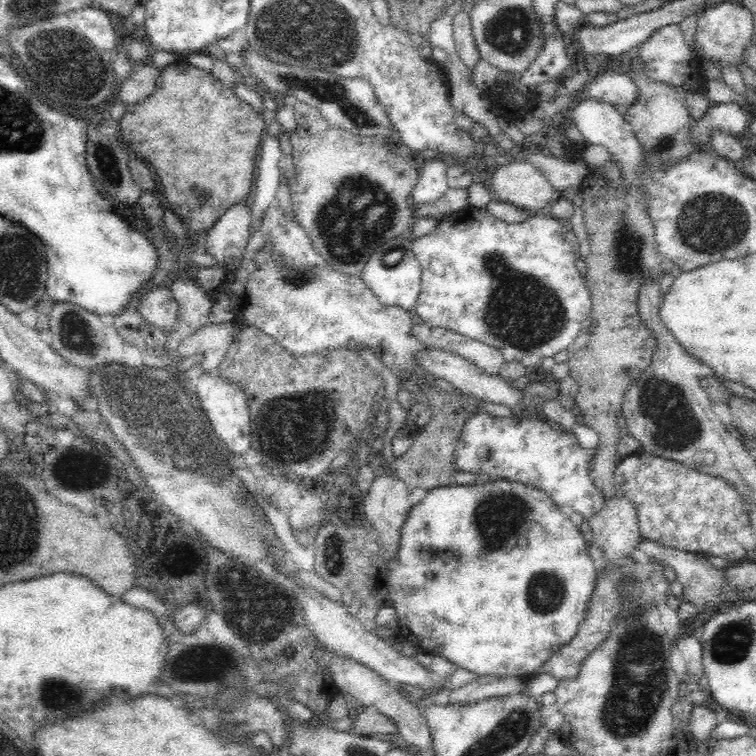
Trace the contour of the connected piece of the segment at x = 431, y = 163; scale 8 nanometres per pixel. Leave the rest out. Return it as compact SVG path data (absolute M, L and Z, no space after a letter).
M439 159L424 160L423 171L412 192L412 203L436 204L450 190L447 179L447 164Z

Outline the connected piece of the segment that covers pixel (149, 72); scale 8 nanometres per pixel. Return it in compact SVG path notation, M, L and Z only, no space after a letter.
M134 64L132 72L118 81L120 101L129 105L148 98L148 95L152 94L152 90L156 90L156 80L158 80L161 70L152 64Z

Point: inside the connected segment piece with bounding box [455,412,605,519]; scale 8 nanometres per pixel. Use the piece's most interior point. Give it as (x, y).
(530, 450)

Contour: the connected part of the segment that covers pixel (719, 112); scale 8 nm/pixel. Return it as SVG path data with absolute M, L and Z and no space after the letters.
M738 103L710 104L704 117L692 124L692 142L709 142L709 134L716 129L732 136L742 134L750 123L750 114Z

